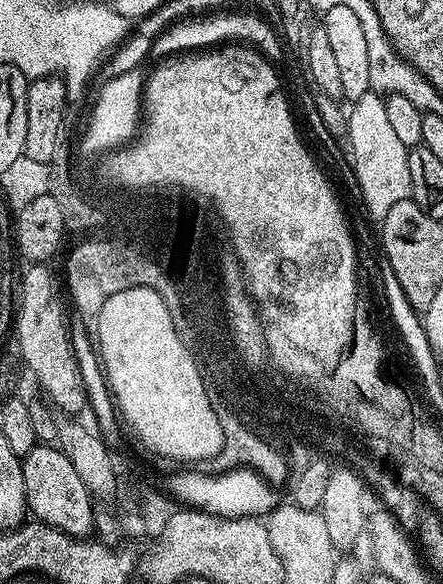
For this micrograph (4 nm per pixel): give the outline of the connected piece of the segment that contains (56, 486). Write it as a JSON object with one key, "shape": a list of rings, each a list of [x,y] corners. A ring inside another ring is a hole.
{"shape":[[[38,444],[21,458],[23,468],[23,488],[28,513],[36,521],[59,528],[64,534],[84,539],[94,529],[94,499],[84,486],[71,460],[53,444]]]}

